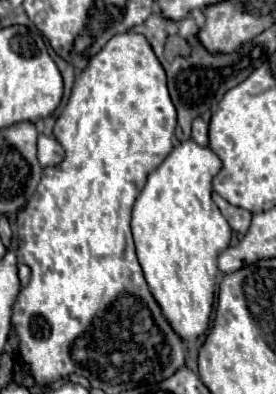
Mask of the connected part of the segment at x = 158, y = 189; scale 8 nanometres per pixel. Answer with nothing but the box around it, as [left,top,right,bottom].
[132,141,232,341]

